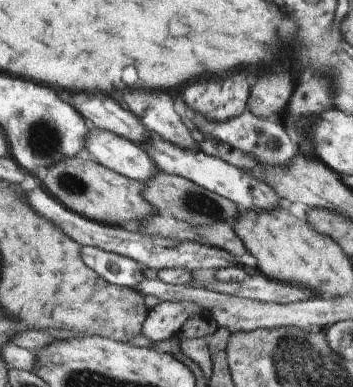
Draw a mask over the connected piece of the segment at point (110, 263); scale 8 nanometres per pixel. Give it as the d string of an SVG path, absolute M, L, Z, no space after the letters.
M82 246L78 254L80 254L80 260L90 270L94 270L110 284L132 288L134 284L146 280L145 275L142 274L144 266L134 262L132 258L126 258L114 252L104 252L98 246Z

